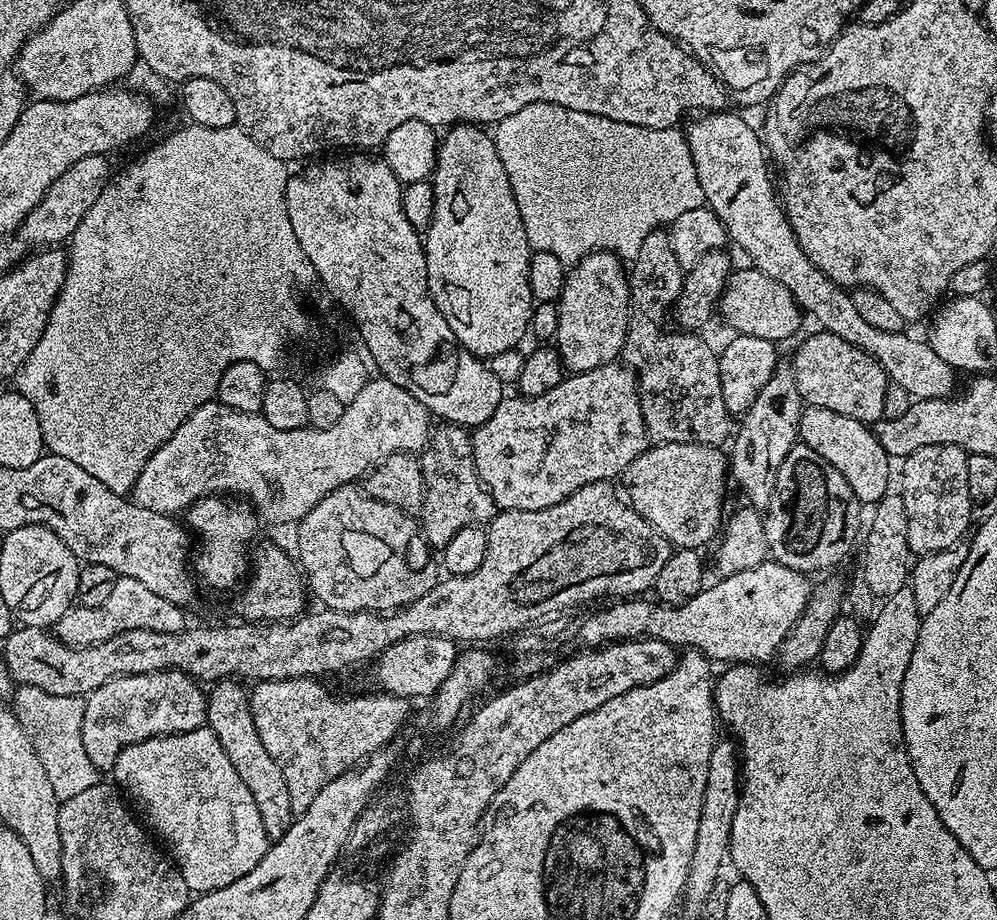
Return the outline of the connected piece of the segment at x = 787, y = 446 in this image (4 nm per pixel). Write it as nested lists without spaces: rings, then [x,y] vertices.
[[[777,363],[770,382],[762,386],[762,394],[758,394],[743,413],[741,420],[744,421],[741,424],[739,421],[731,441],[730,476],[733,481],[736,479],[751,507],[766,510],[770,506],[770,498],[774,498],[774,482],[778,482],[778,470],[782,470],[786,454],[790,454],[800,435],[800,416],[805,407],[791,363]]]

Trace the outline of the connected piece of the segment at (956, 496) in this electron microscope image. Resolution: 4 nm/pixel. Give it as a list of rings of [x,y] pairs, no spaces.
[[[949,444],[922,446],[922,450],[914,450],[914,454],[903,457],[904,477],[898,488],[906,502],[910,550],[917,557],[953,548],[969,535],[973,527],[974,505],[970,498],[970,486],[966,483],[968,457],[969,453],[963,448]]]

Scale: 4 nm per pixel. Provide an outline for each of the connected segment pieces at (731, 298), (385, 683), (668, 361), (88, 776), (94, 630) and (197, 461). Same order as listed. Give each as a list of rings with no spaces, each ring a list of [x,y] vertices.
[[[751,266],[737,267],[728,277],[724,292],[720,295],[718,312],[724,315],[733,333],[773,342],[790,339],[799,330],[802,317],[800,303],[792,297],[790,290],[786,290],[782,282],[774,282],[770,274],[762,274]]]
[[[434,634],[411,636],[382,650],[382,654],[371,665],[372,680],[379,691],[386,692],[389,696],[401,696],[407,701],[411,701],[412,696],[430,698],[442,686],[442,682],[450,678],[457,655],[457,641],[450,638]]]
[[[667,231],[651,232],[642,242],[642,250],[630,261],[628,272],[630,311],[622,360],[640,381],[642,416],[653,441],[720,446],[733,435],[734,416],[726,410],[726,398],[722,398],[717,349],[712,349],[695,331],[671,332],[664,328],[684,288],[685,271],[674,258]]]
[[[25,684],[19,685],[10,697],[10,707],[36,747],[38,758],[50,777],[50,786],[54,786],[56,799],[61,802],[74,798],[74,794],[82,794],[82,790],[90,790],[90,786],[98,782],[98,770],[94,762],[90,762],[86,746],[82,746],[84,702],[82,696],[46,694],[46,690],[38,690],[38,686]]]
[[[121,576],[114,582],[114,590],[102,602],[102,606],[73,606],[54,626],[54,635],[71,648],[101,644],[126,630],[158,630],[166,634],[183,632],[186,627],[184,621],[185,609],[179,604],[172,604],[166,598],[154,594],[138,578]]]
[[[383,378],[368,379],[361,392],[344,406],[338,426],[330,426],[330,430],[309,427],[274,430],[274,426],[270,426],[264,416],[230,410],[230,406],[213,398],[198,406],[198,410],[194,410],[194,414],[190,414],[190,418],[186,418],[186,422],[182,422],[182,426],[174,430],[171,438],[148,459],[138,474],[130,496],[146,510],[169,514],[187,513],[190,505],[207,496],[246,498],[263,523],[265,520],[268,524],[292,526],[310,514],[310,510],[314,510],[322,498],[337,492],[339,488],[355,485],[395,452],[419,453],[427,445],[430,435],[428,420],[428,409],[422,406],[422,402],[418,402],[418,398],[414,398],[414,394]]]

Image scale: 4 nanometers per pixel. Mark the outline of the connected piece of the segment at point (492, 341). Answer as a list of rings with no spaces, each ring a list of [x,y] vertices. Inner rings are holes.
[[[457,124],[449,127],[443,133],[442,139],[438,144],[436,167],[433,168],[430,177],[430,183],[436,195],[434,218],[426,230],[423,241],[424,257],[426,258],[426,274],[428,275],[428,289],[434,298],[434,302],[438,306],[438,310],[442,314],[442,318],[446,318],[446,322],[454,334],[456,343],[461,348],[466,349],[467,352],[473,352],[475,356],[490,358],[494,354],[502,354],[511,348],[519,349],[521,347],[520,339],[524,335],[526,337],[529,335],[534,301],[532,299],[532,291],[528,285],[528,267],[532,261],[533,251],[528,246],[526,230],[522,226],[522,214],[518,214],[518,202],[514,198],[514,190],[510,186],[510,178],[506,178],[506,166],[502,166],[502,158],[498,158],[495,139],[489,133],[487,136],[484,132],[487,131],[483,127],[475,124]]]

